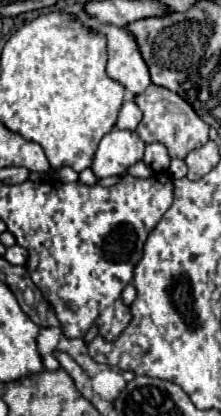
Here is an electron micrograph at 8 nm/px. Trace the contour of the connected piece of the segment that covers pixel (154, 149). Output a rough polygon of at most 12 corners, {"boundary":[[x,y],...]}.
{"boundary":[[148,143],[144,163],[168,171],[170,155],[162,143]]}

